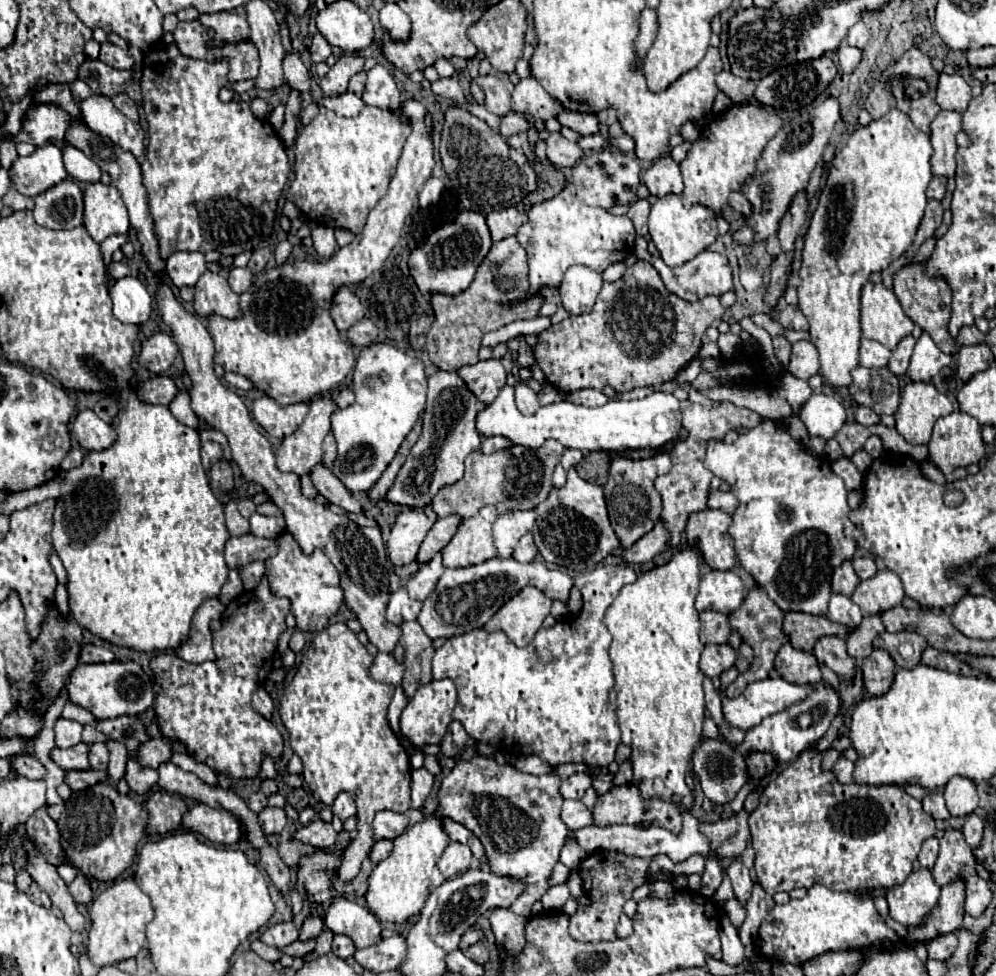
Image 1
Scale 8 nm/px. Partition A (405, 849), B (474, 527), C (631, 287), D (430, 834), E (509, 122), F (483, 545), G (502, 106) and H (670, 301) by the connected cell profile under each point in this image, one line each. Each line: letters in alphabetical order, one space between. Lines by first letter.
A D
B F
C H
E
G

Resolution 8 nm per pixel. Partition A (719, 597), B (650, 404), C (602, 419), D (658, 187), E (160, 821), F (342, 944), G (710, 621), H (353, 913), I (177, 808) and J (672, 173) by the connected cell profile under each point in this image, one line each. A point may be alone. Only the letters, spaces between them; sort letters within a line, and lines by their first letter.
A
B C
D J
E I
F
G
H

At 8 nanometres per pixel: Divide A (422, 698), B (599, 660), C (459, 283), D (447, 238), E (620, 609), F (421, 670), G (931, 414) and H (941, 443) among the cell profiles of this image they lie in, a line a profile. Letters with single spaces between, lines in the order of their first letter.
A
B
C D
E
F
G
H

